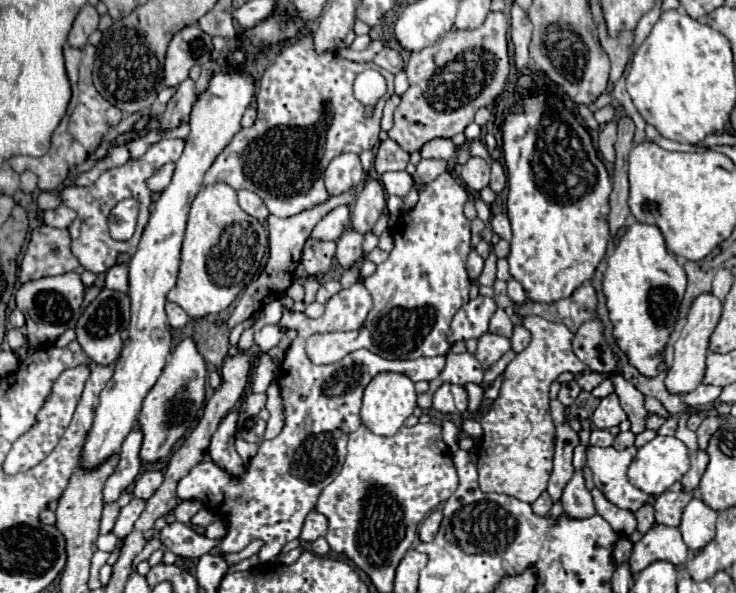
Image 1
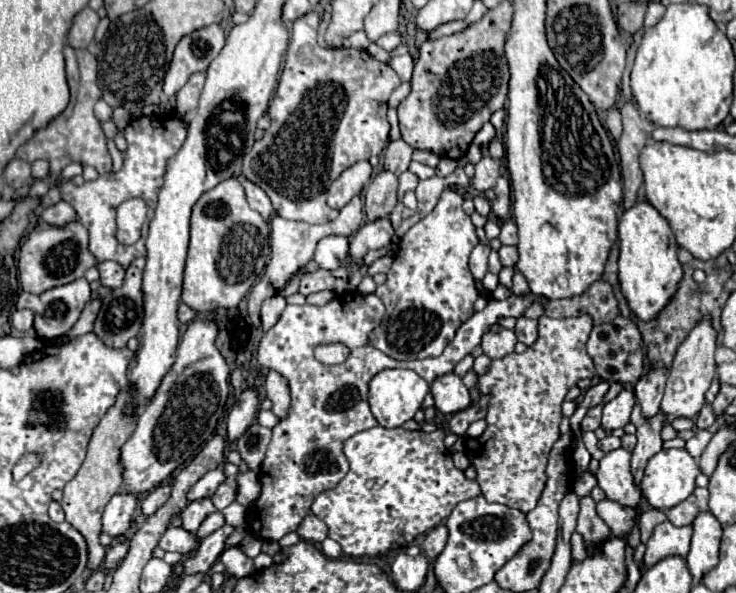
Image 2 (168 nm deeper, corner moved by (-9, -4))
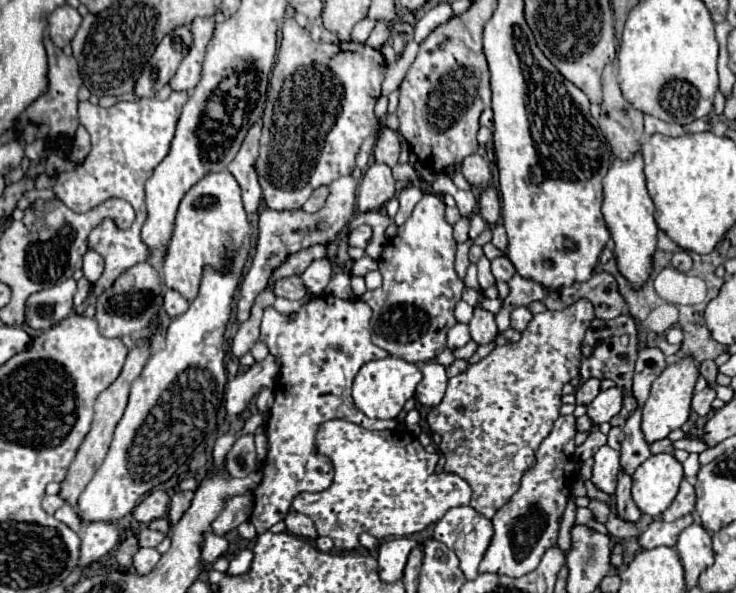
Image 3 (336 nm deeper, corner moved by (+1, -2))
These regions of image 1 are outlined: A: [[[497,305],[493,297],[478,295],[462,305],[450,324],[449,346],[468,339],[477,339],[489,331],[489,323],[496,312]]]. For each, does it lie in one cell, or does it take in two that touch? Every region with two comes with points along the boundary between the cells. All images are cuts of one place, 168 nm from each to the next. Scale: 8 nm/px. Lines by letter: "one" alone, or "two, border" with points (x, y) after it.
A: one

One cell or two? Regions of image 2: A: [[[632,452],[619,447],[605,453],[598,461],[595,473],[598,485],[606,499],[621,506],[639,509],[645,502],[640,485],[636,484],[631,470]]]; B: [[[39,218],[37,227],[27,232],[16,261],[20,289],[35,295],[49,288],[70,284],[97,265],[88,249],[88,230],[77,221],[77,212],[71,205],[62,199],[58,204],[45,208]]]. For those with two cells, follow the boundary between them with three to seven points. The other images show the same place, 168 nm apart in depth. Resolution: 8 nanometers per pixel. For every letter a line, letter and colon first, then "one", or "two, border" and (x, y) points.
A: one
B: two, border (76, 221), (71, 221), (61, 226), (40, 222)

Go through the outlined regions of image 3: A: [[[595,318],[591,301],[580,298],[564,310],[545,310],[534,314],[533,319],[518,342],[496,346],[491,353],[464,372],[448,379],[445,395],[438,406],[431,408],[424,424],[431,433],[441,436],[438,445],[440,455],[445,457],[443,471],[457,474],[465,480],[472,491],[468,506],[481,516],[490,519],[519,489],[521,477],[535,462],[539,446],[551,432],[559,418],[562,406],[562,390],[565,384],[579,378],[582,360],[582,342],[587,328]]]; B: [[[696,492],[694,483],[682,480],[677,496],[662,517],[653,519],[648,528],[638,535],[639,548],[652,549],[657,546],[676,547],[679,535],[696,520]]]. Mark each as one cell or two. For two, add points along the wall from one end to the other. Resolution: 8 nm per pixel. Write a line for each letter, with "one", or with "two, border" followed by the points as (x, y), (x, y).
A: one
B: two, border (693, 514), (686, 513), (672, 521), (666, 521), (661, 517)

